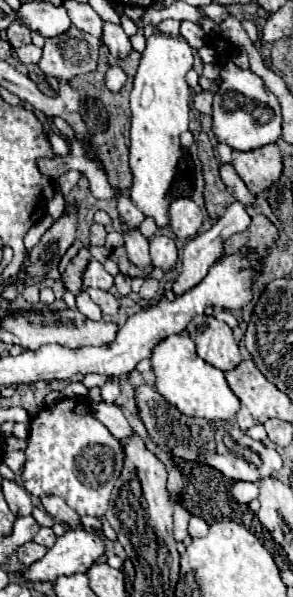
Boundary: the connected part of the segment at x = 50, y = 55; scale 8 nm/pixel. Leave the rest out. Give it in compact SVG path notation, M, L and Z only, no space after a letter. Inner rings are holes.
M72 26L64 34L46 40L38 66L46 76L70 80L78 74L96 70L96 58L98 40Z

